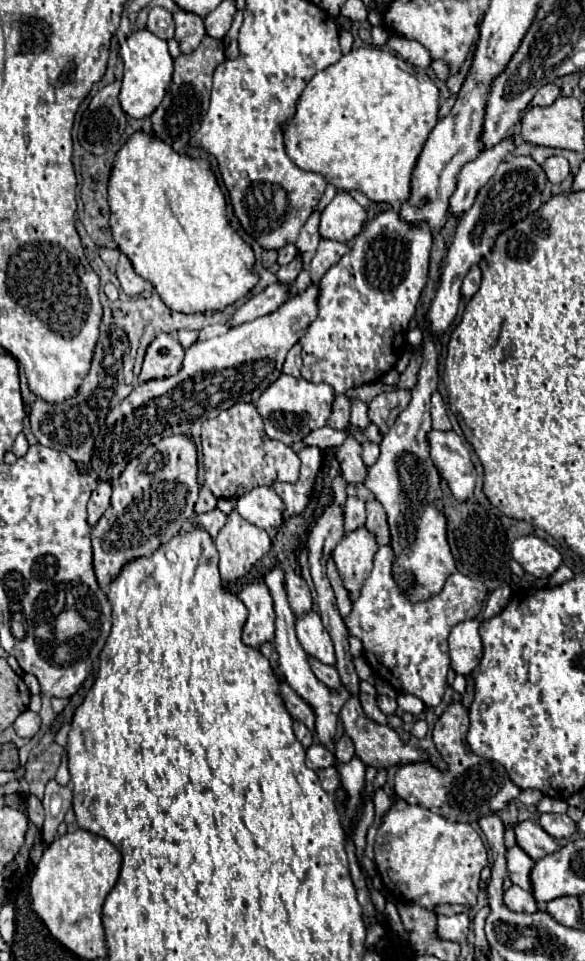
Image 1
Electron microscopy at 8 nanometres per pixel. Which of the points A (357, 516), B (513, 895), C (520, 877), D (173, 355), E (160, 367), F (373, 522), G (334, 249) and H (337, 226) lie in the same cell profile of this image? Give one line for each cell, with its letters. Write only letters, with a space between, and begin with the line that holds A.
A
B
C
D E
F
G
H

